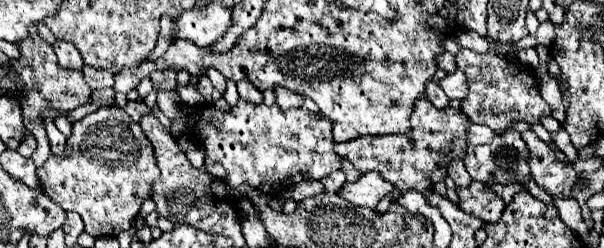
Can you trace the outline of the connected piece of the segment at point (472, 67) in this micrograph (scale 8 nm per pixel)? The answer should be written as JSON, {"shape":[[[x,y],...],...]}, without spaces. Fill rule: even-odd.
{"shape":[[[462,49],[456,55],[456,67],[464,71],[468,81],[468,95],[462,99],[462,111],[472,123],[484,123],[492,131],[508,129],[512,123],[526,121],[528,125],[540,123],[542,115],[550,115],[548,103],[540,97],[538,89],[528,91],[528,69],[520,63],[500,59],[496,55],[480,55],[470,49]]]}

